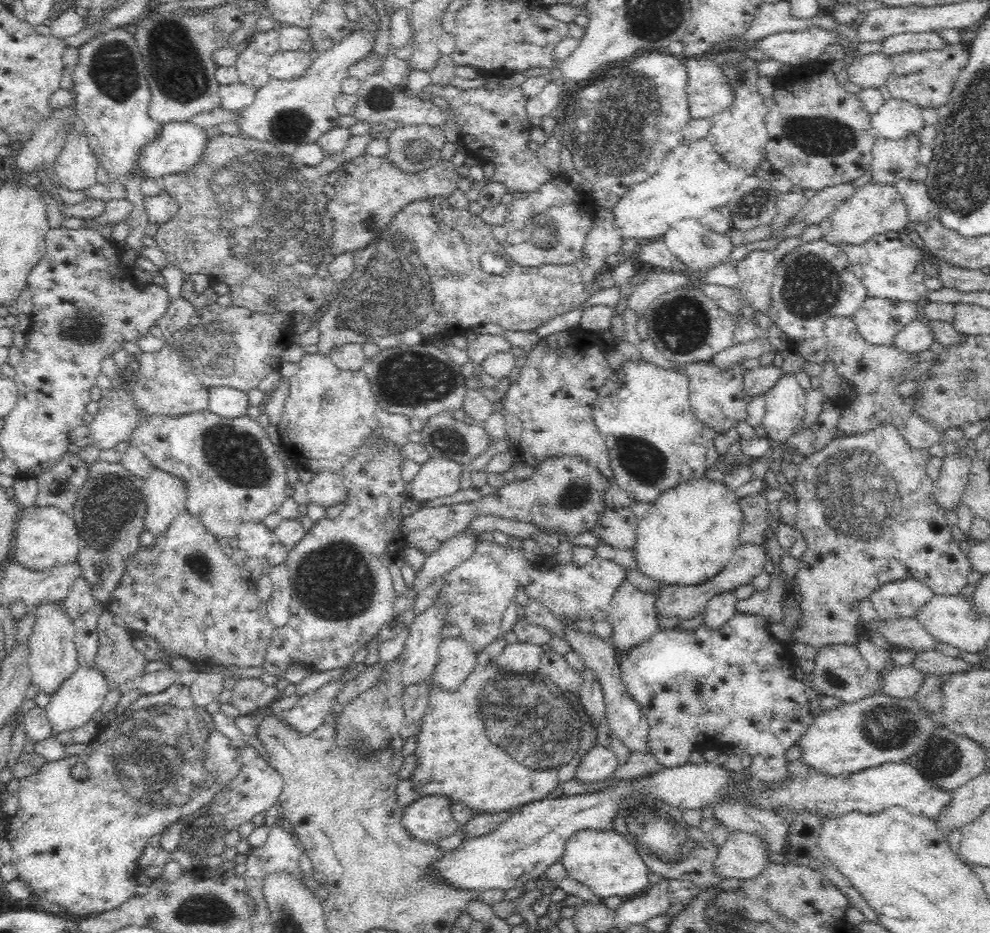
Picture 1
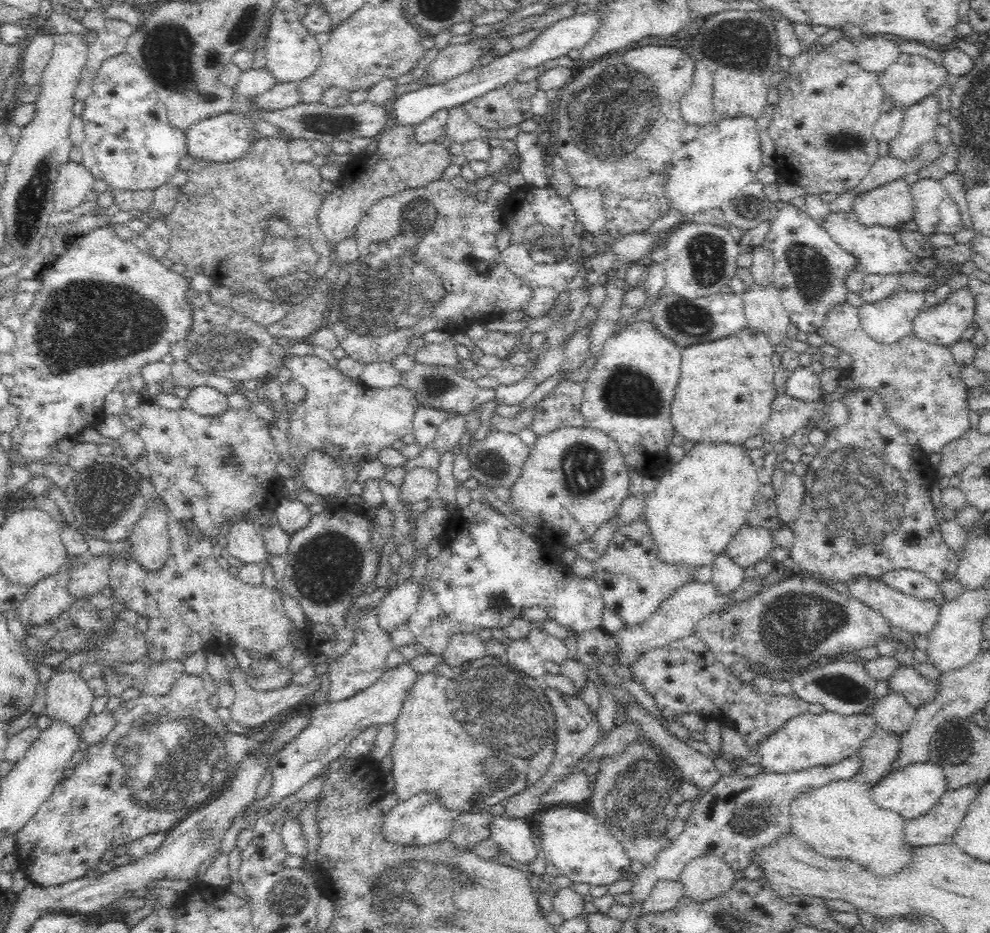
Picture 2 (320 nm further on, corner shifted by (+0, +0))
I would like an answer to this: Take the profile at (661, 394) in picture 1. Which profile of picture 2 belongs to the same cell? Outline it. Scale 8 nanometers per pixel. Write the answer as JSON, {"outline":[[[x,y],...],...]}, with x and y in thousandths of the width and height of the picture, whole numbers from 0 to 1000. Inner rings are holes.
{"outline":[[[659,344],[637,345],[624,353],[609,369],[607,380],[595,397],[592,407],[586,412],[589,418],[586,442],[592,457],[610,463],[621,473],[632,491],[635,506],[666,513],[679,499],[674,480],[679,476],[682,462],[676,448],[678,429],[686,406],[689,374],[667,357]]]}

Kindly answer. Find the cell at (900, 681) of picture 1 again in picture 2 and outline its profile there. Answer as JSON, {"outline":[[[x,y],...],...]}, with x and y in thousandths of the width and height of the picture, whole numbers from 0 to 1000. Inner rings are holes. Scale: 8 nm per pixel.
{"outline":[[[900,740],[893,748],[886,750],[879,761],[885,779],[907,789],[913,788],[919,781],[924,763],[925,758],[910,744]]]}

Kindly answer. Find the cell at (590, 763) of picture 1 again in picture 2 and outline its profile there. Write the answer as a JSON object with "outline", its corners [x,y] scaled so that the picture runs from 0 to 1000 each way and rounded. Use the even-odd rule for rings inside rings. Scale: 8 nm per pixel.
{"outline":[[[589,826],[574,830],[570,836],[559,840],[547,853],[546,865],[558,862],[572,863],[594,857],[599,850],[599,833]]]}

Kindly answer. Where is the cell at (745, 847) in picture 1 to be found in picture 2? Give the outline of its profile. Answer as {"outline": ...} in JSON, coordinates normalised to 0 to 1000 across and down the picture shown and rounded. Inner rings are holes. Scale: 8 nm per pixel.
{"outline":[[[713,915],[694,924],[687,936],[693,964],[713,967],[729,960],[743,945],[740,930],[722,915]]]}

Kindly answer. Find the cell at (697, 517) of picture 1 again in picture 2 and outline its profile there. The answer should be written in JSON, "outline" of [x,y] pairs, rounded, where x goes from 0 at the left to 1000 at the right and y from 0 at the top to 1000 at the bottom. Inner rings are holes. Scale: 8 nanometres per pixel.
{"outline":[[[710,474],[701,475],[694,477],[693,488],[687,495],[680,497],[669,511],[666,512],[665,520],[660,526],[656,527],[653,532],[653,539],[651,542],[651,549],[648,553],[654,556],[655,565],[661,576],[663,582],[663,593],[665,593],[665,599],[680,605],[680,606],[697,606],[700,608],[717,606],[718,602],[723,598],[724,594],[727,594],[737,581],[737,578],[749,566],[749,563],[755,561],[758,547],[762,541],[763,529],[769,518],[766,516],[767,504],[762,501],[760,493],[757,491],[757,484],[752,477],[737,477],[737,476],[713,476]]]}

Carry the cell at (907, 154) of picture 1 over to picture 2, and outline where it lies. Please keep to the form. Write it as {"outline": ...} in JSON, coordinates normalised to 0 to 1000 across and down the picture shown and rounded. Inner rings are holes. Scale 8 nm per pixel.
{"outline":[[[941,101],[913,120],[909,139],[898,152],[898,165],[911,173],[926,168],[932,154],[941,153],[943,139],[948,135],[948,106]]]}

